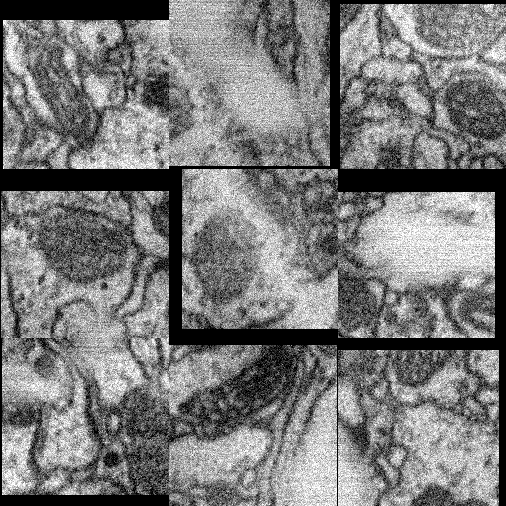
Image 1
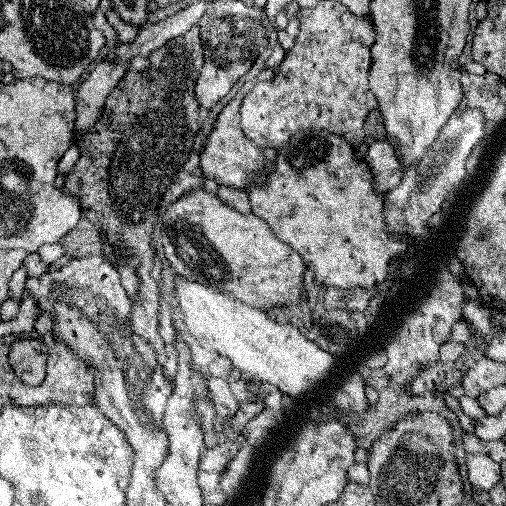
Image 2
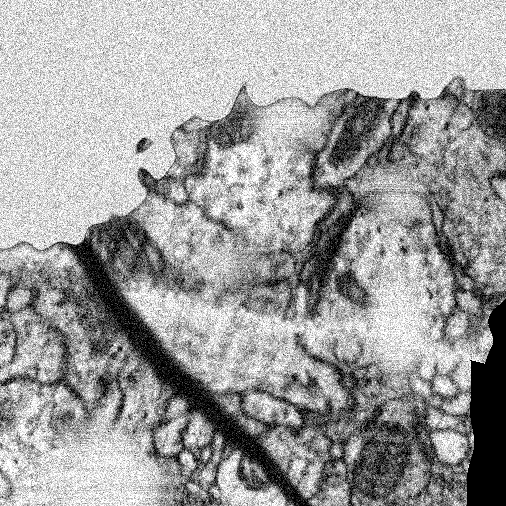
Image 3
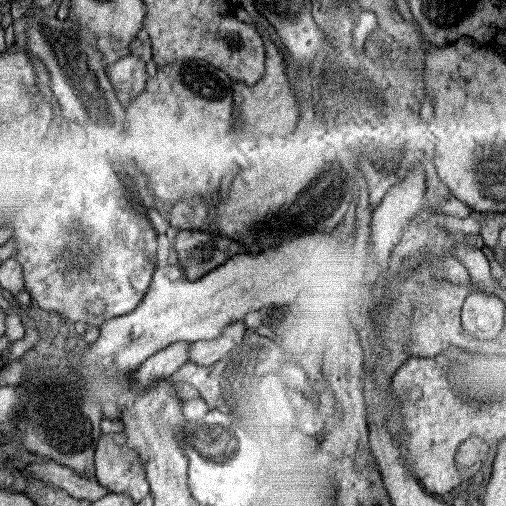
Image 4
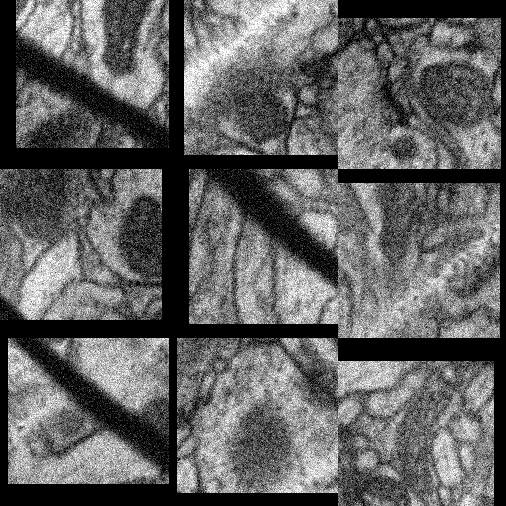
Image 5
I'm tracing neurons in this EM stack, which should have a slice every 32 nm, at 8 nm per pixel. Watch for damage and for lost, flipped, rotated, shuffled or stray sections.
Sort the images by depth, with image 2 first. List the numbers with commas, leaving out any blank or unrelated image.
2, 3, 4, 5, 1

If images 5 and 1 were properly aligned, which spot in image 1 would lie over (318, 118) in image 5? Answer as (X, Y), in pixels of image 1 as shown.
(406, 305)

